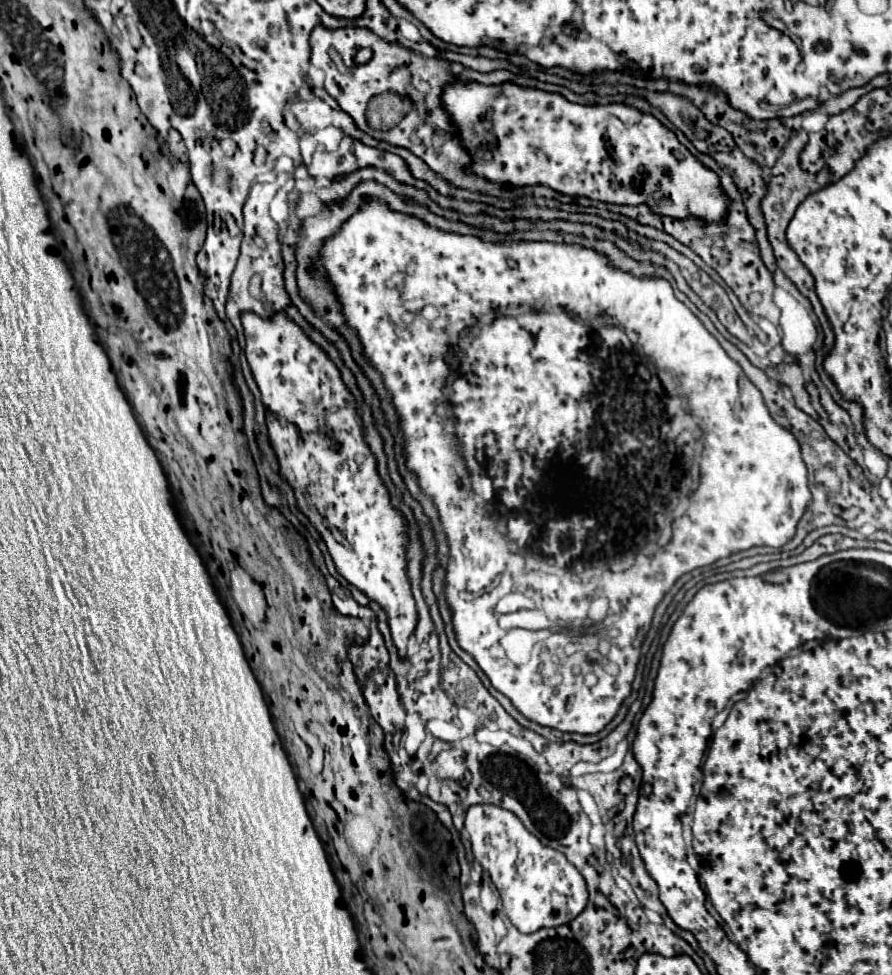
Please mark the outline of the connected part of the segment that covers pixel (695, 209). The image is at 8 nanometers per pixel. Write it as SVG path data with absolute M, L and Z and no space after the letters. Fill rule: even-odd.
M455 79L443 87L441 105L451 123L457 127L461 145L469 151L471 163L465 167L471 175L503 187L545 185L569 197L587 197L617 205L647 205L653 213L673 219L695 217L705 223L725 223L727 193L717 173L703 167L691 151L679 143L677 135L659 123L653 115L623 103L579 105L559 93L547 93L515 83L483 85L477 81ZM489 99L491 99L491 133L489 139Z

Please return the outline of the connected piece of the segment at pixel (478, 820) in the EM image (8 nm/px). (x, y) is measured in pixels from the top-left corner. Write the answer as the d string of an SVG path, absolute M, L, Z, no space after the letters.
M473 805L465 817L465 829L471 835L475 859L489 871L507 917L521 933L565 925L585 909L587 887L581 873L561 851L543 845L529 833L511 811L497 805Z

